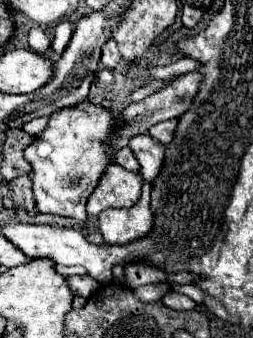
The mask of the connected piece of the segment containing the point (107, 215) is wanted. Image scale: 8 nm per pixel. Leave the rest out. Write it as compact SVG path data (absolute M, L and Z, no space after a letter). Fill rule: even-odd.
M143 186L139 204L121 210L105 210L99 214L99 230L109 244L129 244L143 238L153 228L151 186Z

